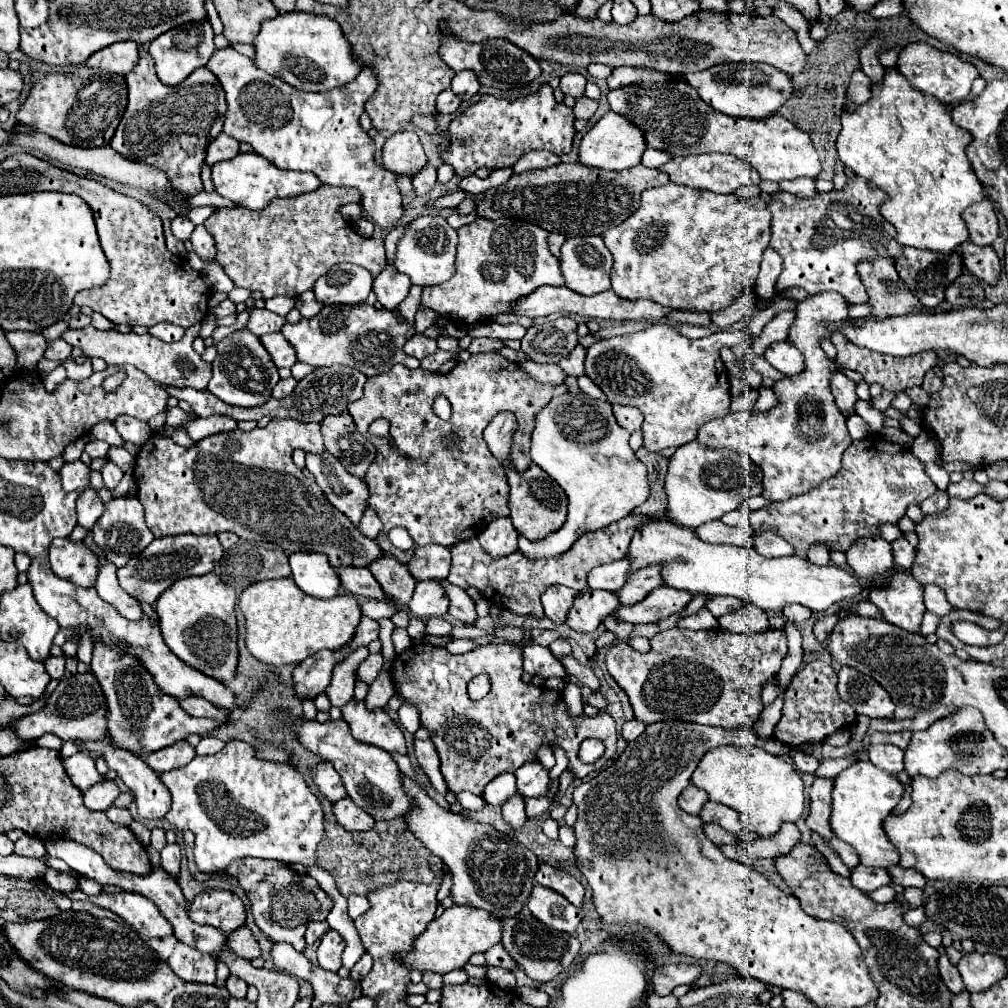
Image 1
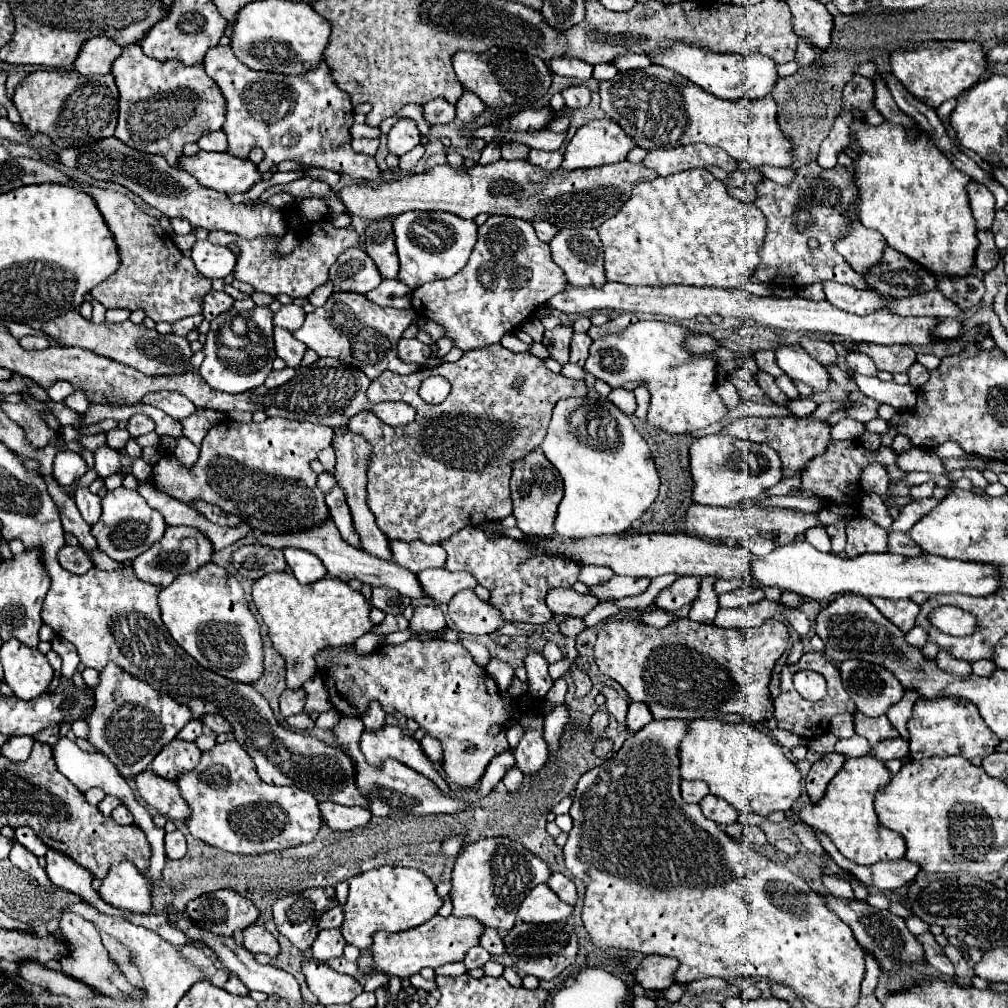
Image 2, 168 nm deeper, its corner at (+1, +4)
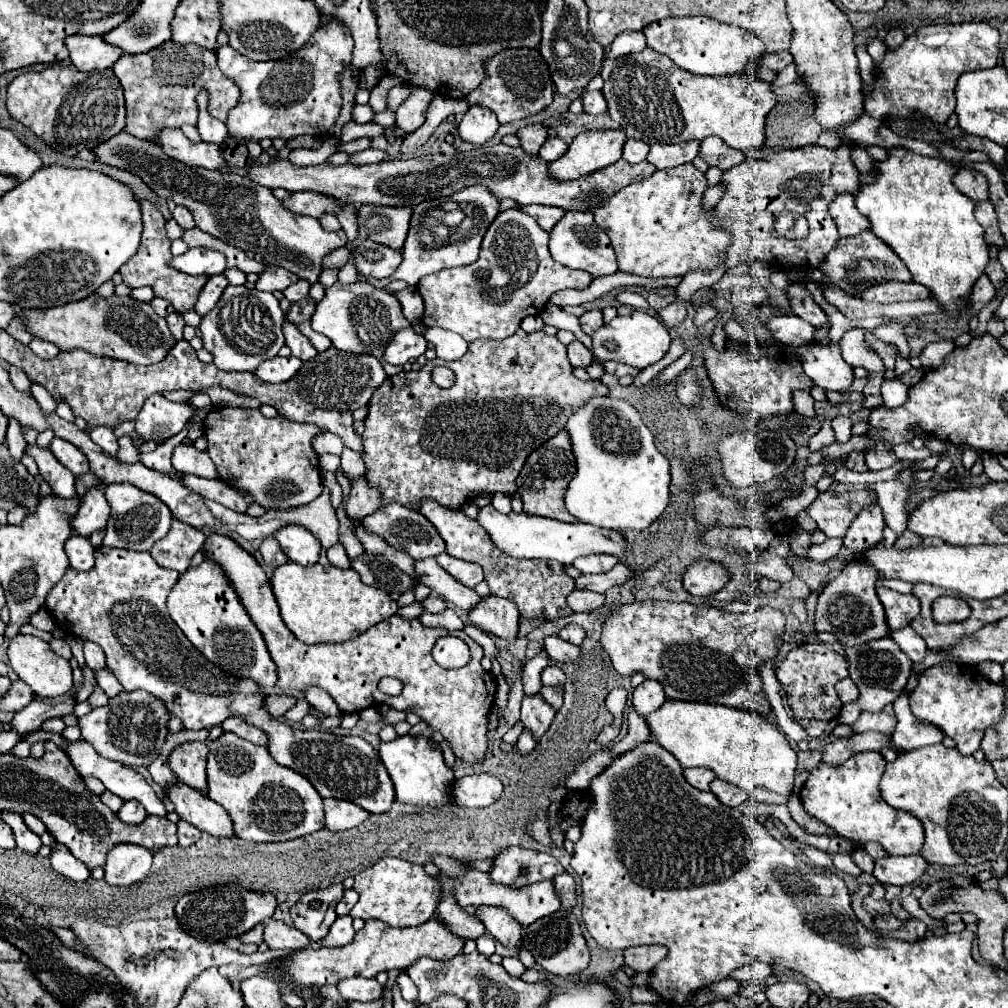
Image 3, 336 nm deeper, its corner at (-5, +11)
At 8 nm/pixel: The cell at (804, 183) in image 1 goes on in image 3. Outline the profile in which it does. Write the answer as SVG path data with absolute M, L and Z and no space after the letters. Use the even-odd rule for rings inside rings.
M709 136L707 140L701 140L699 156L709 166L717 166L719 170L729 170L729 168L733 168L733 166L737 166L739 162L745 160L745 154L741 150L729 148L721 138L715 138L715 136Z

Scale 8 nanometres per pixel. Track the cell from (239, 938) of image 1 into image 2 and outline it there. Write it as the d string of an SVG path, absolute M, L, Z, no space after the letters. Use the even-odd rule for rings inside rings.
M251 925L243 931L243 947L251 953L267 953L269 957L277 957L279 943L275 937L259 925Z

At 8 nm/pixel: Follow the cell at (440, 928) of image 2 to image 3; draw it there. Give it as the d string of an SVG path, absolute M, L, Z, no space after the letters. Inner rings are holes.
M431 918L429 922L421 926L409 926L409 928L393 928L387 924L381 924L379 920L365 920L365 926L355 934L353 942L341 948L325 948L325 946L309 946L305 950L297 950L283 958L283 962L275 968L267 968L265 974L273 980L289 978L289 982L301 986L301 988L321 988L321 986L337 986L337 982L353 976L361 978L375 978L379 972L391 970L405 970L415 960L427 956L437 960L449 960L457 956L463 948L465 940L451 934L437 918Z

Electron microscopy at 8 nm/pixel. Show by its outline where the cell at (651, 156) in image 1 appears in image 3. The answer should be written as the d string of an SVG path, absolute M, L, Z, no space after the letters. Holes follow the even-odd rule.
M627 138L623 144L623 160L627 160L629 164L639 164L647 158L649 152L649 144L645 144L643 140L633 140Z

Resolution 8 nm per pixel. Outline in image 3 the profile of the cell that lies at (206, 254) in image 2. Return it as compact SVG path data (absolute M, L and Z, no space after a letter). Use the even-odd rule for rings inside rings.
M189 248L185 254L173 258L173 266L191 276L215 276L225 272L227 260L211 248Z

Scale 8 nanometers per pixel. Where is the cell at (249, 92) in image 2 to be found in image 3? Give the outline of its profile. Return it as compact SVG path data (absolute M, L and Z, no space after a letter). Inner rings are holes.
M321 14L321 24L313 32L309 44L299 48L285 60L253 62L233 50L231 46L217 48L221 72L241 88L239 104L229 112L229 134L241 140L285 138L291 140L301 134L321 136L329 132L341 110L341 72L351 64L353 36L343 20Z

